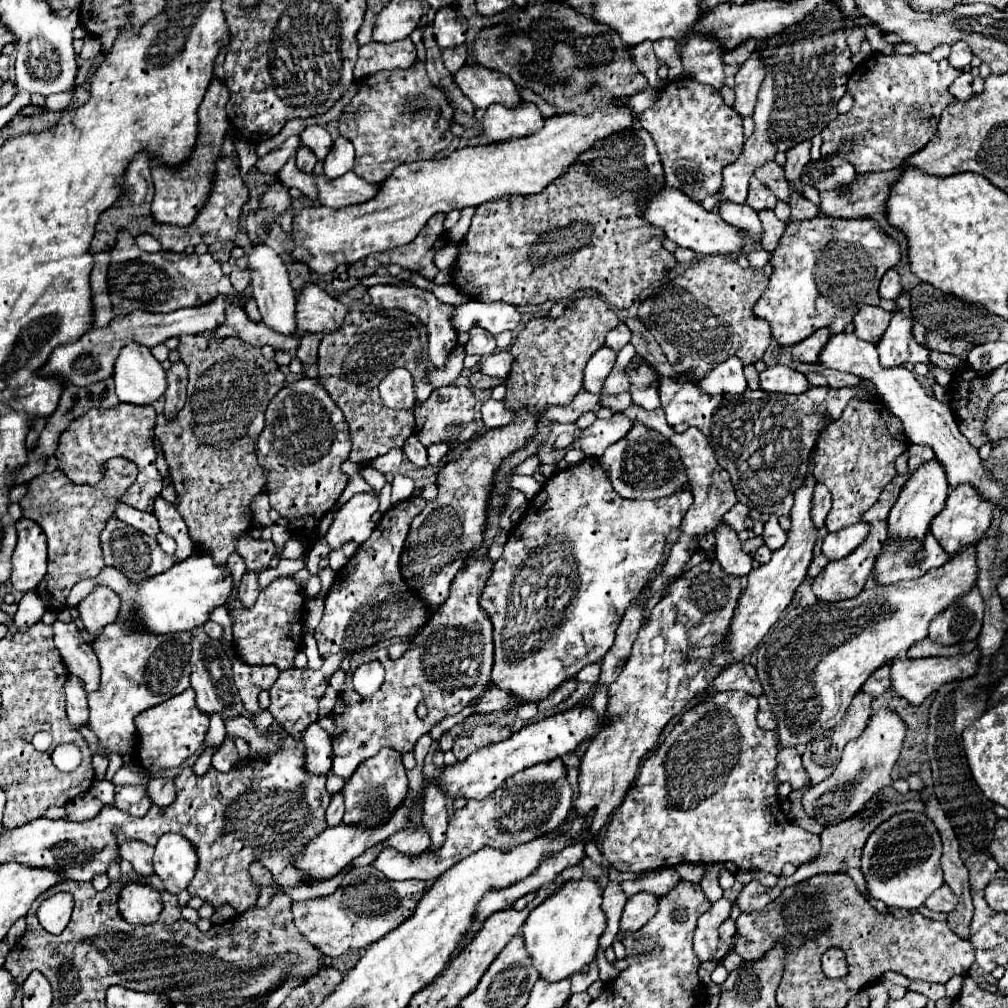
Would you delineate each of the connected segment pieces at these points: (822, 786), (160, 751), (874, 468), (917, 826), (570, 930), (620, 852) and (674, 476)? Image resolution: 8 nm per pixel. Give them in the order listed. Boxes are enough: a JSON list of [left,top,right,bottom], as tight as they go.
[[804,709,906,825],[136,689,208,769],[814,397,908,531],[862,813,944,909],[522,877,606,983],[602,691,820,875],[600,423,688,499]]

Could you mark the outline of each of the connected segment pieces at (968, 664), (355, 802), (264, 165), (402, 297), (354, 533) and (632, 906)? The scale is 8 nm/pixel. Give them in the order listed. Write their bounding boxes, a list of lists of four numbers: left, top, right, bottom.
[[892,649,980,705],[342,749,408,827],[256,135,300,173],[368,285,456,369],[322,493,378,551],[620,893,658,933]]

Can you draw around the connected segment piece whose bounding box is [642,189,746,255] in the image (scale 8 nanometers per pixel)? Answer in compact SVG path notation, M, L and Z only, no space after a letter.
M662 189L644 207L642 213L652 225L664 229L666 237L672 239L678 247L692 249L700 255L742 255L744 253L744 239L746 239L744 231L722 221L722 217L716 211L706 211L700 203L692 201L688 195L684 195L678 189Z

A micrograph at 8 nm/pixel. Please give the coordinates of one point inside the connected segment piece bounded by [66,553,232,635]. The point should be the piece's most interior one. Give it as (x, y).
(178, 600)

